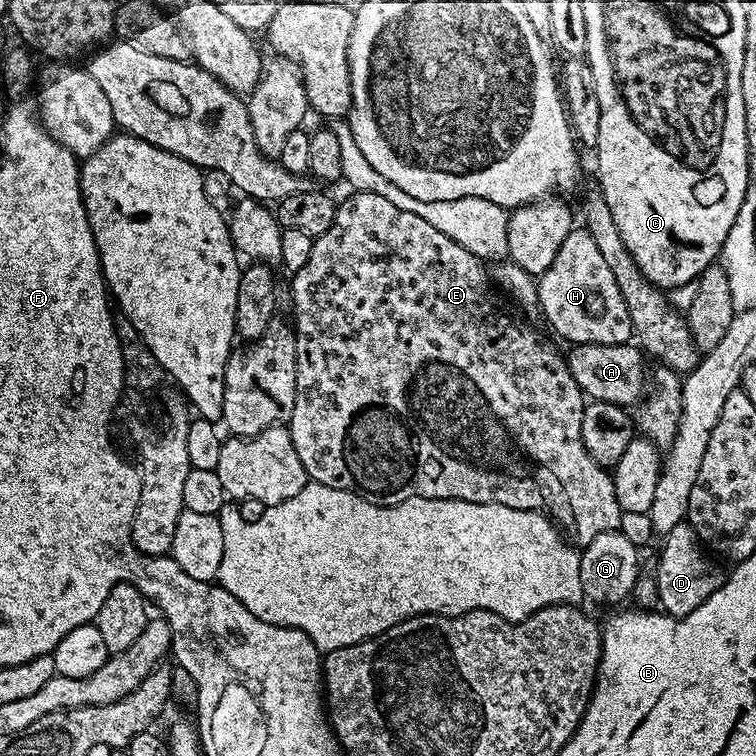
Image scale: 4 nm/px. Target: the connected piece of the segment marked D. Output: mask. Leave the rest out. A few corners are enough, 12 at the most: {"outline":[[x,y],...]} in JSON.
{"outline":[[691,524],[666,533],[654,569],[667,615],[682,618],[722,571]]}

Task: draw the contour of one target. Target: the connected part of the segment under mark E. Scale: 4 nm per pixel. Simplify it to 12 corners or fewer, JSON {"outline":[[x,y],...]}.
{"outline":[[353,191],[293,272],[309,481],[617,531],[565,357]]}

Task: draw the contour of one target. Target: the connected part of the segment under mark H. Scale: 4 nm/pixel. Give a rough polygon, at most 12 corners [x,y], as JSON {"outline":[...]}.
{"outline":[[588,229],[538,277],[569,345],[626,344],[630,310]]}

